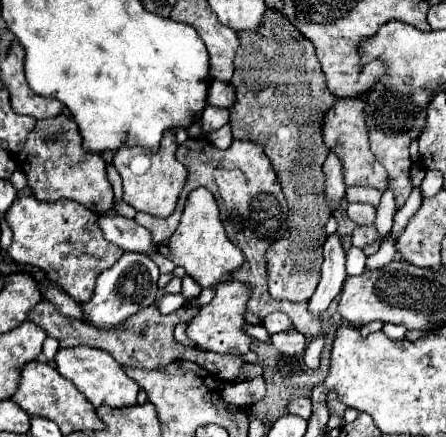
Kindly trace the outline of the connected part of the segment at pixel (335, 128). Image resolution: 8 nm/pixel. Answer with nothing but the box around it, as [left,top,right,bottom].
[323,98,389,190]

